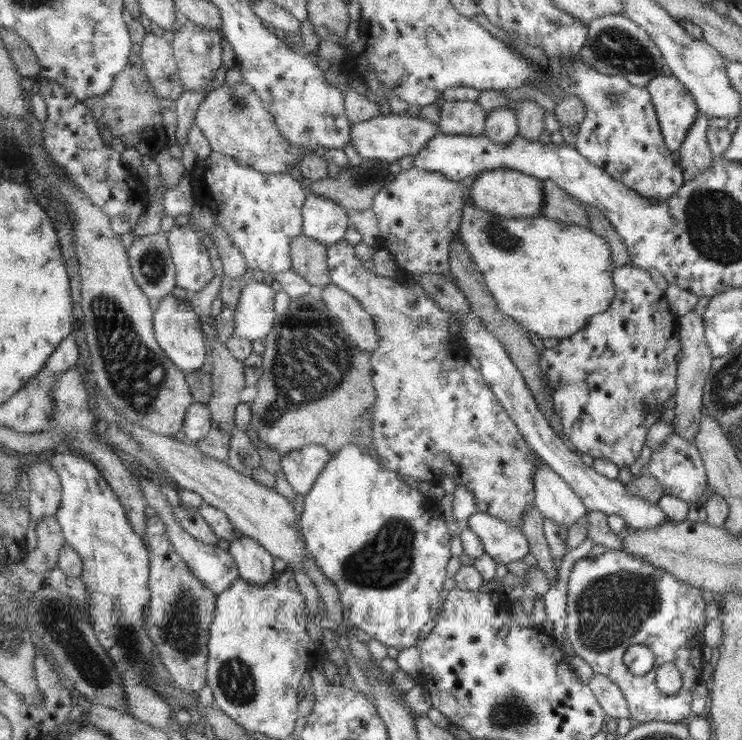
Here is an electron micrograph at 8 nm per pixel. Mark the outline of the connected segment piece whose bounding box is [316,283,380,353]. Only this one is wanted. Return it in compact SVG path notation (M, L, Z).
M333 283L316 292L339 318L343 330L349 333L349 338L356 346L361 346L361 350L369 353L380 348L376 322L357 298Z

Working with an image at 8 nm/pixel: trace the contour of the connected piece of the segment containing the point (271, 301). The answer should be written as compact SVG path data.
M249 280L241 290L235 310L234 332L252 343L265 339L277 322L275 293L271 285Z

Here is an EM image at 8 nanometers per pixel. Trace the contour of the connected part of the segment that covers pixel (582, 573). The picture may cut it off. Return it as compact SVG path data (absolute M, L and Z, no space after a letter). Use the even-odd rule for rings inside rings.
M604 550L598 556L585 555L576 560L568 574L566 585L566 617L564 628L566 640L573 652L591 667L592 672L606 676L620 689L629 711L629 720L635 723L651 721L686 722L691 716L691 686L705 681L707 665L701 658L703 643L704 601L701 590L681 583L676 578L651 563L627 554L625 551ZM632 644L646 646L653 653L653 670L663 663L673 663L681 674L681 690L669 697L661 694L655 686L655 673L635 675L625 668L622 654Z

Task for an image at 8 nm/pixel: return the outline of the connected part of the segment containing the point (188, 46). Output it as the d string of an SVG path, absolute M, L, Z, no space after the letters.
M189 21L182 26L181 31L174 32L173 54L176 56L183 86L187 90L201 91L209 94L214 86L214 78L223 64L223 38L221 32L209 30L209 27Z

